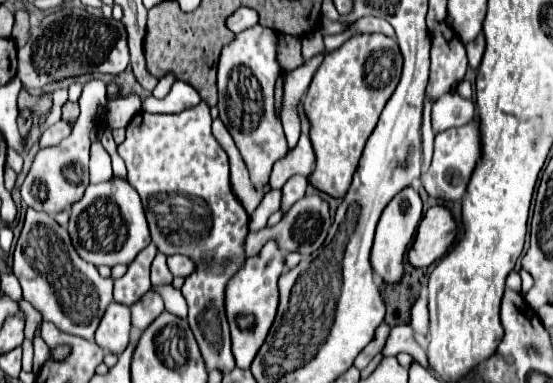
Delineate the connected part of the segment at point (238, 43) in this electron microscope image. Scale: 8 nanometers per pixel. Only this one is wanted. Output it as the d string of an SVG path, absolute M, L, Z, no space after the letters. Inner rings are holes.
M252 26L240 34L234 36L234 40L230 44L226 44L222 48L220 60L218 60L218 110L220 110L220 120L224 122L224 126L228 128L230 136L234 138L240 156L250 172L250 182L256 190L262 190L264 186L268 186L268 178L272 172L272 166L276 160L280 160L286 152L288 152L288 142L286 136L282 132L282 124L280 124L280 116L276 114L276 98L274 98L274 86L276 80L282 72L278 56L278 34L266 26Z

